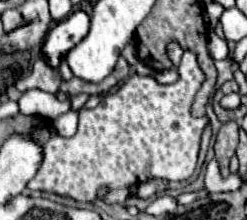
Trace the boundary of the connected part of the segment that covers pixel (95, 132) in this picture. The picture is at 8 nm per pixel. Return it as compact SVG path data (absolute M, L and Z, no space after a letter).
M184 53L180 65L180 81L172 85L162 85L154 77L132 75L124 81L114 93L102 97L102 101L92 109L78 111L78 131L72 139L52 137L44 145L44 159L36 173L36 177L28 183L30 189L40 189L46 193L66 195L78 203L92 203L96 199L96 191L102 185L110 187L106 195L108 203L124 203L128 199L128 187L144 183L154 177L162 177L168 181L188 181L196 169L198 151L200 151L200 135L208 123L208 117L192 117L190 107L198 87L204 81L204 73L196 63L196 55Z

